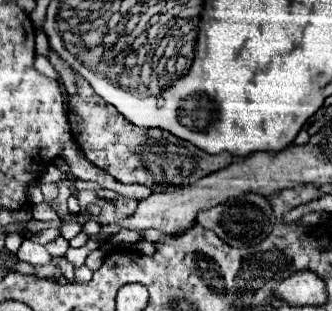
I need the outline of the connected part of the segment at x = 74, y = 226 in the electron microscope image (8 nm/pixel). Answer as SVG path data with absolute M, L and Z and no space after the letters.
M66 213L66 215L60 217L60 221L62 221L62 223L60 223L60 233L62 233L62 237L68 239L68 241L82 231L82 223L80 223L76 217L78 217L76 213Z

